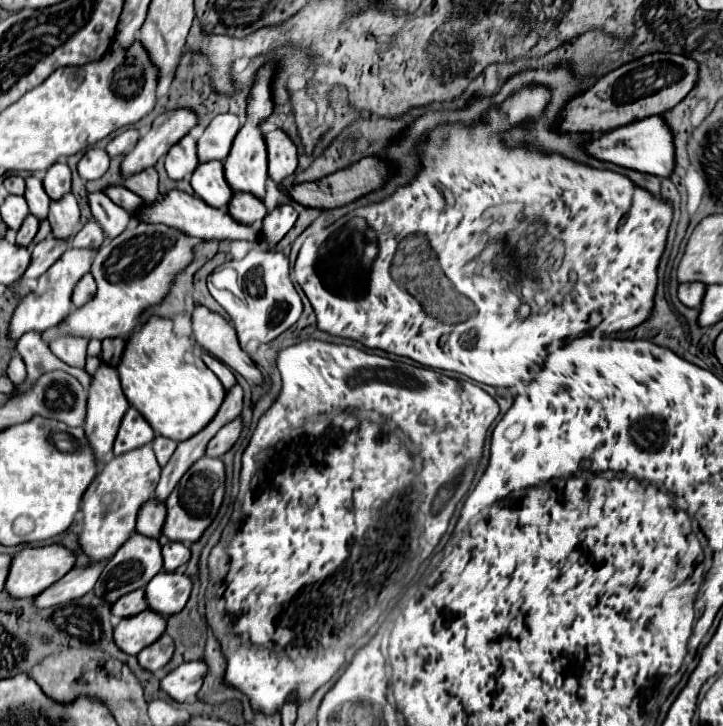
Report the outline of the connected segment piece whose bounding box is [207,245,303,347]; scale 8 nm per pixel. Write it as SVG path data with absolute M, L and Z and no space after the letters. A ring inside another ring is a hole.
M257 245L241 261L233 259L223 267L233 267L239 273L239 283L245 293L245 301L237 299L231 293L229 295L219 293L219 289L213 287L211 279L207 279L207 287L211 295L217 299L217 303L229 313L241 347L245 347L251 339L257 339L259 343L269 343L277 339L283 331L287 331L293 323L297 323L297 319L303 313L303 303L289 279L289 259L281 251L275 251L275 249L265 251L263 247Z

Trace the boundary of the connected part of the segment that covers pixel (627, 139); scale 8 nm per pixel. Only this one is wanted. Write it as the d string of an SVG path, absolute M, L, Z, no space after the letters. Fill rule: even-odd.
M659 115L647 117L643 121L637 121L637 123L619 127L619 129L613 129L611 133L603 133L601 137L587 143L587 151L601 161L611 161L615 165L637 169L641 173L651 173L657 177L669 177L675 169L673 129Z

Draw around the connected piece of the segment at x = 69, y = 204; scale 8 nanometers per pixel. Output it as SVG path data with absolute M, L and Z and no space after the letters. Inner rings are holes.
M67 193L65 197L51 201L47 219L51 223L55 237L71 237L77 231L79 223L79 207L73 193Z

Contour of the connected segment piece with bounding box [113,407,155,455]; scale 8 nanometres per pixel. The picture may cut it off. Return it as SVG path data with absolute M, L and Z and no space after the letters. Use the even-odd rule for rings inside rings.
M129 407L123 421L121 421L113 453L123 455L127 451L133 451L133 449L137 449L141 445L151 443L153 437L155 437L155 433L149 427L149 423L141 417L141 413L137 413L137 409Z

